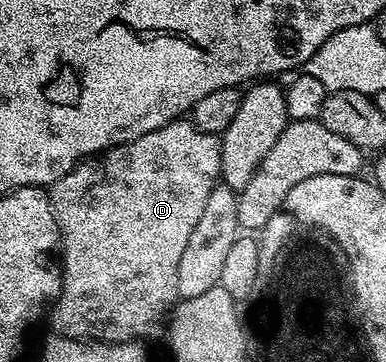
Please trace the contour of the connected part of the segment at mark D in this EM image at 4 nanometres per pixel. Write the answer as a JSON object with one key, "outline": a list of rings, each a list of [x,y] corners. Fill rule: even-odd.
{"outline":[[[176,120],[157,128],[153,132],[145,132],[132,142],[120,146],[113,146],[90,158],[85,158],[65,176],[61,176],[49,187],[51,207],[59,225],[59,240],[61,243],[61,273],[63,286],[54,303],[51,314],[50,329],[56,334],[63,334],[66,338],[87,339],[96,343],[134,342],[144,340],[155,329],[164,325],[176,305],[179,293],[177,292],[177,264],[181,264],[181,255],[185,252],[185,244],[189,244],[189,236],[193,232],[197,220],[201,220],[201,211],[209,200],[209,192],[221,178],[221,141],[216,135],[201,132],[195,123],[190,120]]]}

